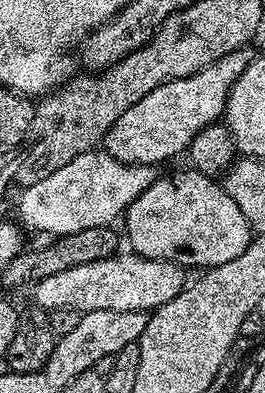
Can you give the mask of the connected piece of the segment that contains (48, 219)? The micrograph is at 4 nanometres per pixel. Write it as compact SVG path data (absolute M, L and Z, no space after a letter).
M103 149L86 151L81 153L81 157L73 157L69 165L61 165L57 173L49 173L49 177L22 188L18 192L17 219L24 228L44 231L47 237L81 233L81 229L109 227L126 212L129 204L137 201L137 197L149 189L155 178L155 167L122 163Z

